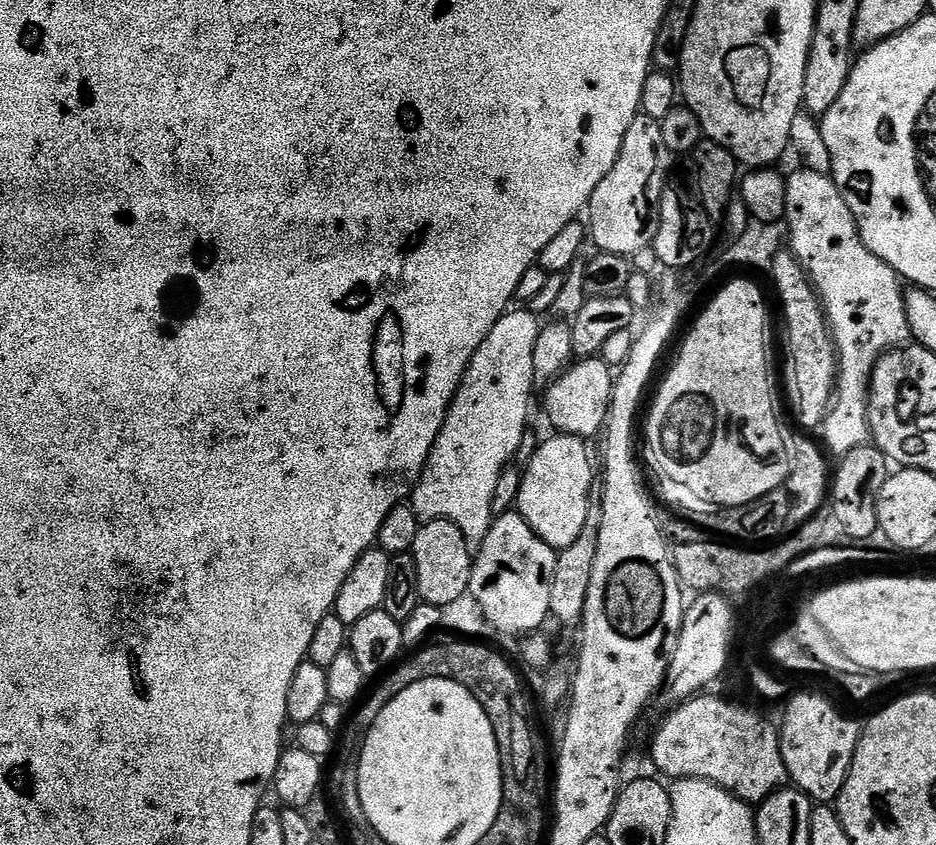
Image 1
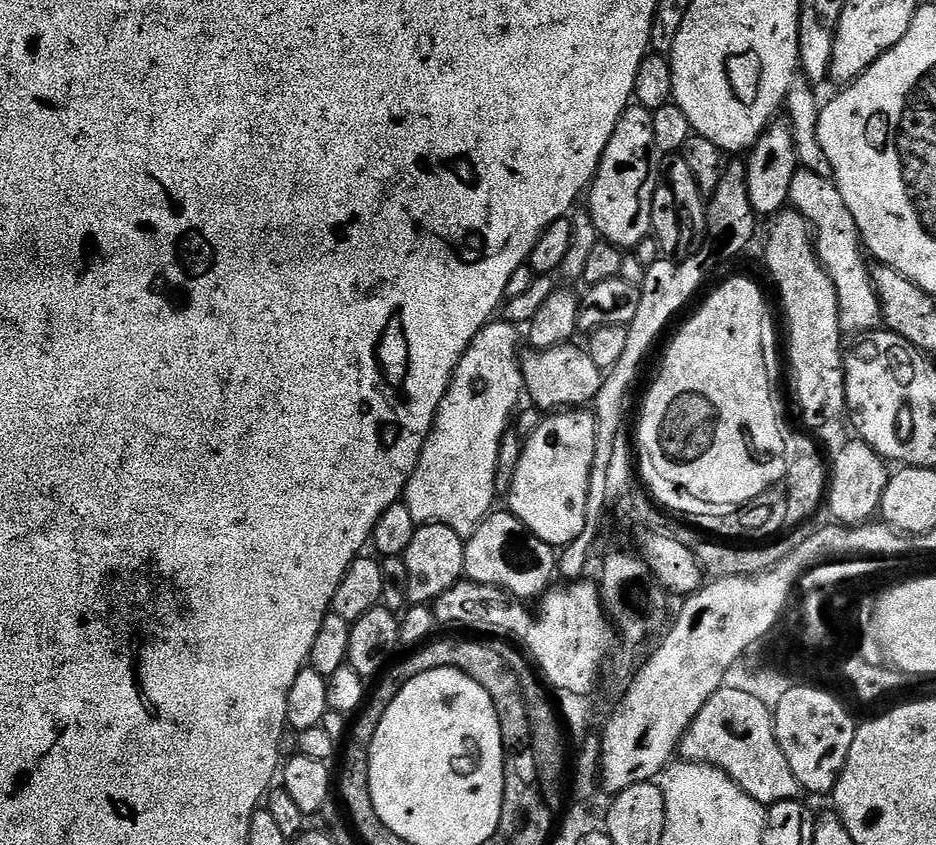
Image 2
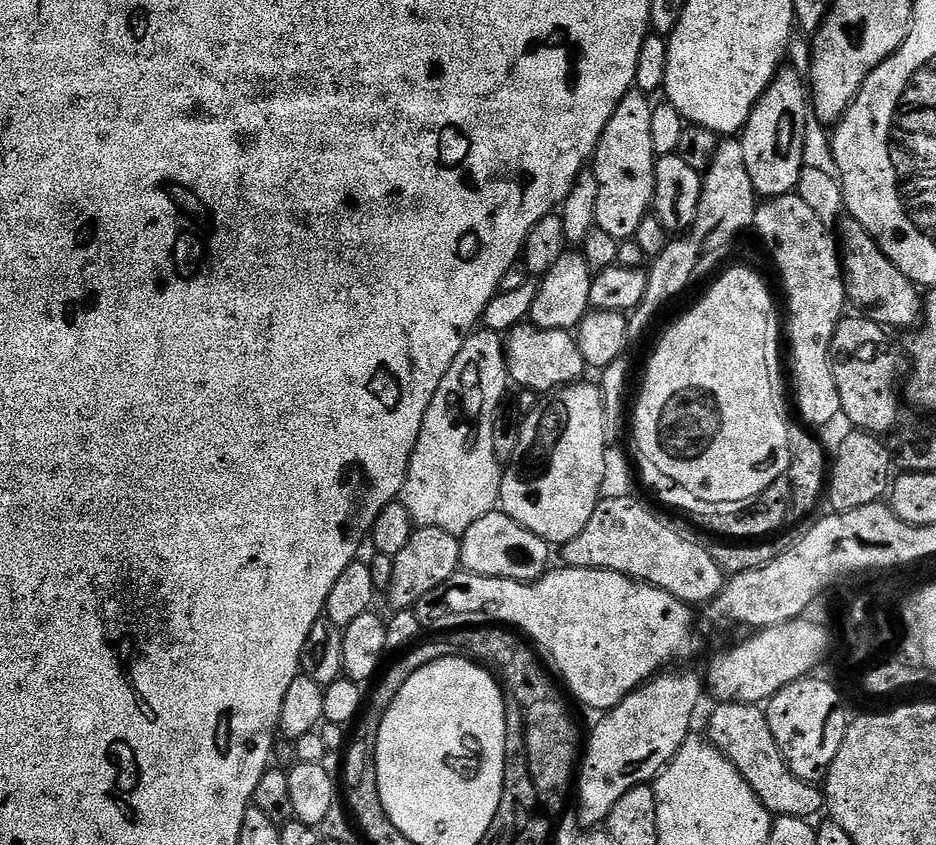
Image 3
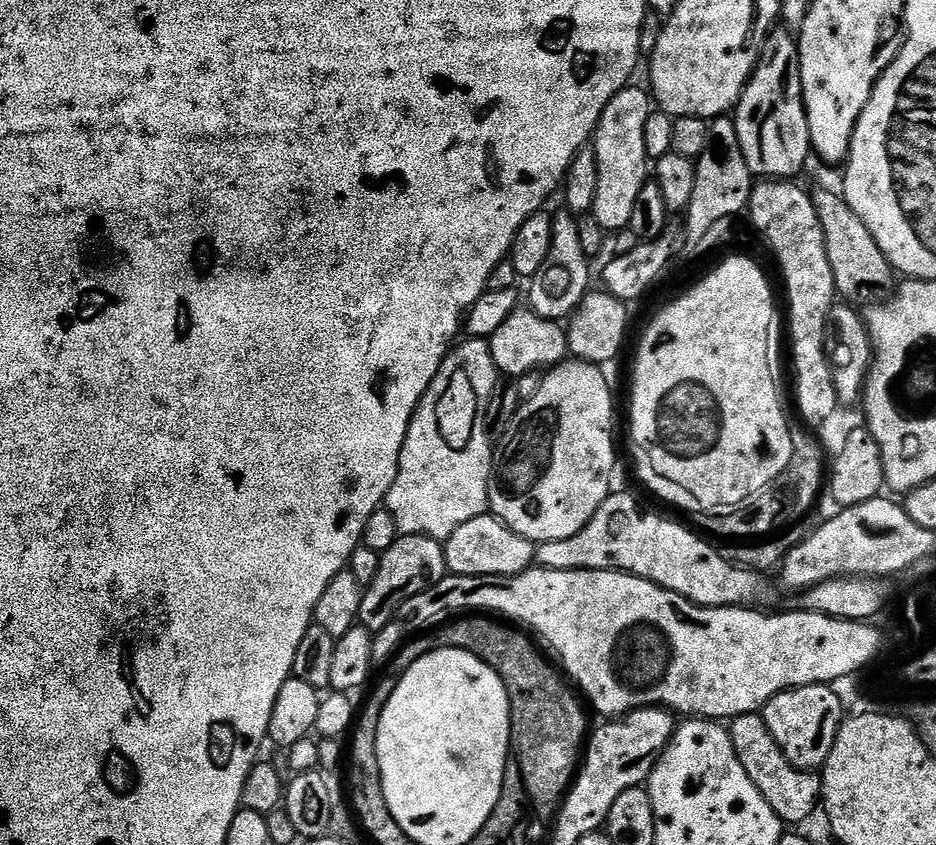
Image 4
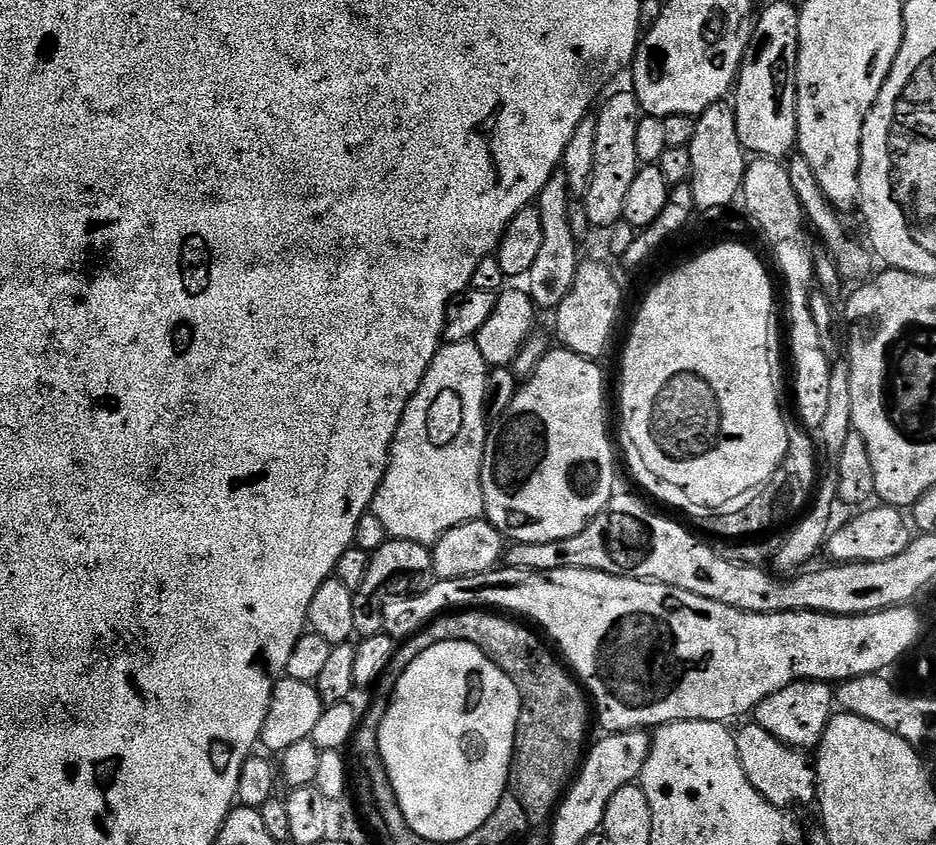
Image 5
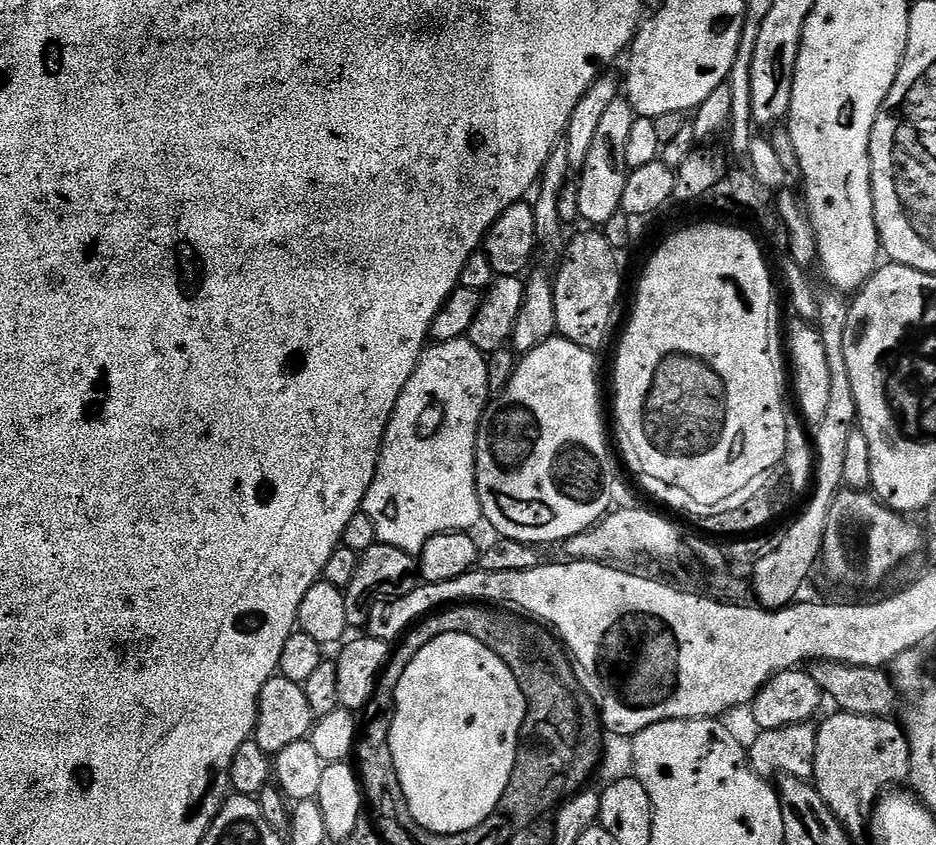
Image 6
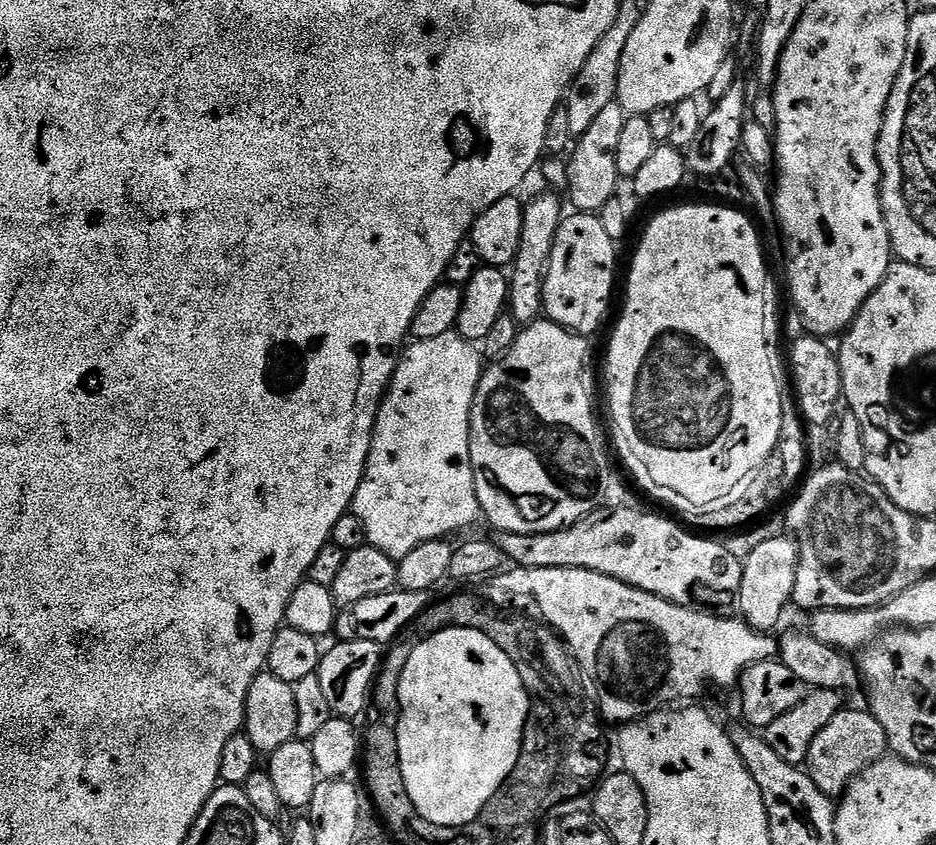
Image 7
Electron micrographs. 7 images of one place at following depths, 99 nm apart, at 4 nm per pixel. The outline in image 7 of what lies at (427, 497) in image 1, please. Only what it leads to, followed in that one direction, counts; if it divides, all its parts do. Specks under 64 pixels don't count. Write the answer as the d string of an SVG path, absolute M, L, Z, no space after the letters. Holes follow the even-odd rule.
M455 330L439 338L417 340L403 349L396 373L380 402L366 470L350 509L351 515L362 518L368 543L392 560L402 561L410 550L431 540L451 537L451 532L460 532L481 519L470 462L470 414L481 371L482 356L477 345Z

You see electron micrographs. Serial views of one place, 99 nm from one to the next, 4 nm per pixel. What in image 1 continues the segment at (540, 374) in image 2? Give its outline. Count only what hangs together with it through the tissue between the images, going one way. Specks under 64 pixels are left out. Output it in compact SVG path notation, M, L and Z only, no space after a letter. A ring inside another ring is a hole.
M580 358L556 380L547 385L544 412L557 433L566 436L599 437L608 423L608 407L612 401L613 369L602 358Z

